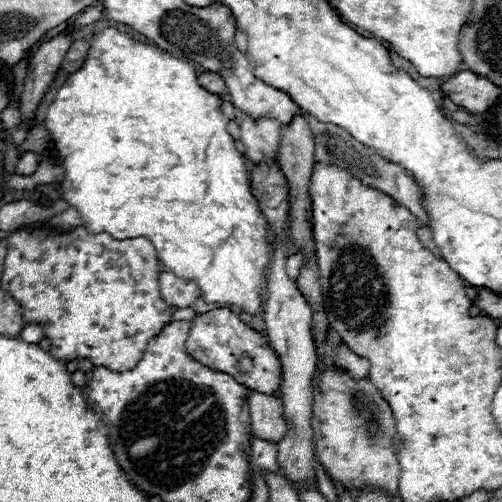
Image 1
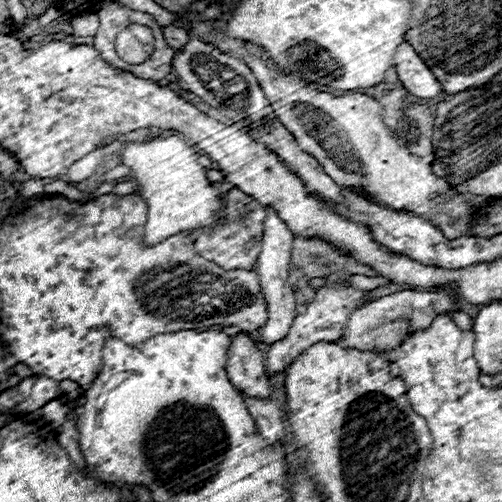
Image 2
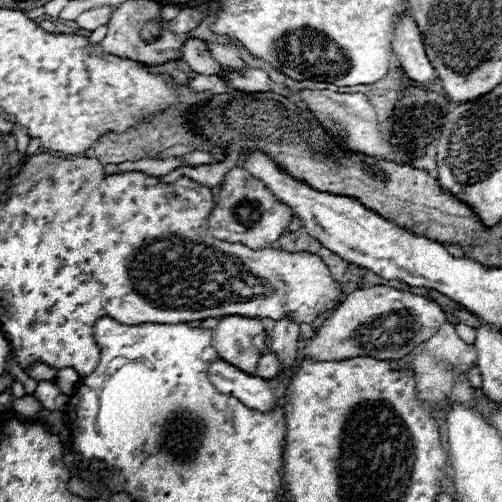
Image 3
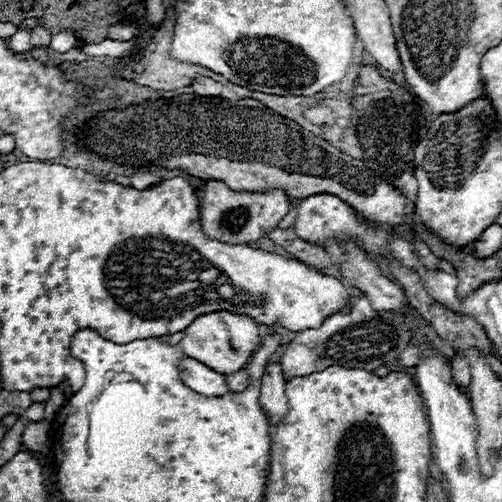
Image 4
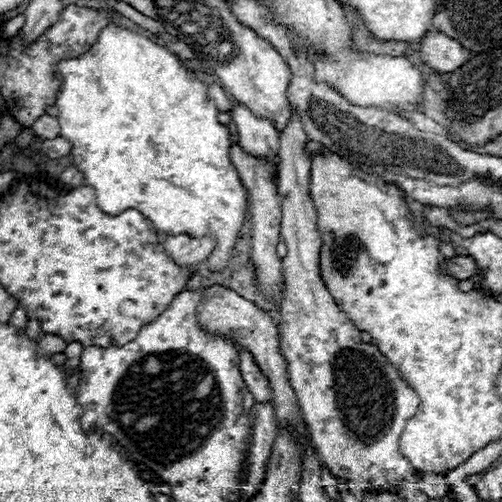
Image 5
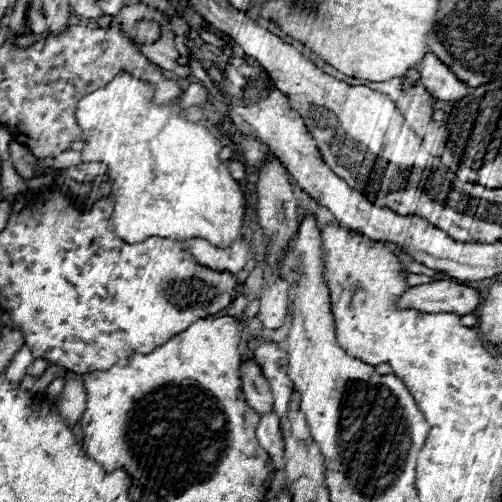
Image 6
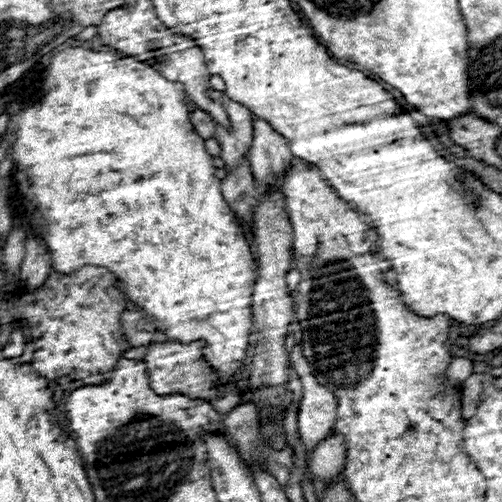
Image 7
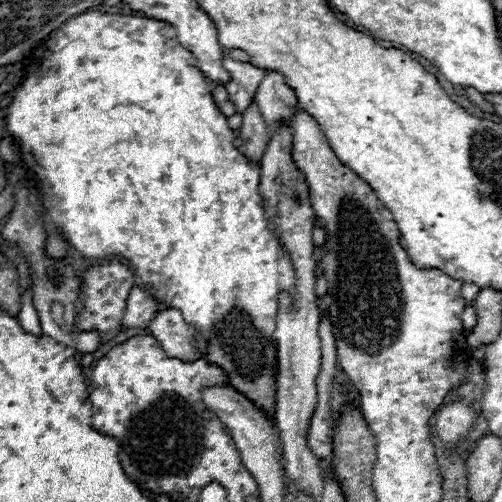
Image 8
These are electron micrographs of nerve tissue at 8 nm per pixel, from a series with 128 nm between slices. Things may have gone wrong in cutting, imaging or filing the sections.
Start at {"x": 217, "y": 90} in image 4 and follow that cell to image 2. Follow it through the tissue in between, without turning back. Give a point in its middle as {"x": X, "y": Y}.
{"x": 177, "y": 37}

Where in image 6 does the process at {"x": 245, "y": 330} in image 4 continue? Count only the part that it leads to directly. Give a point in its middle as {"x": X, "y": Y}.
{"x": 258, "y": 395}

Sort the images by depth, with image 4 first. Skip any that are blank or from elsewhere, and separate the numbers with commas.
4, 3, 2, 6, 5, 1, 7, 8

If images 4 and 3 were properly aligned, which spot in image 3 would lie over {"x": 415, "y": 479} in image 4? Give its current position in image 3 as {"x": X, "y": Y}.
{"x": 427, "y": 473}

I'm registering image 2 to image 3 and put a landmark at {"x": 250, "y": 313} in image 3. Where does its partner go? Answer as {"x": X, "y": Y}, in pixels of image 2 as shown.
{"x": 248, "y": 322}

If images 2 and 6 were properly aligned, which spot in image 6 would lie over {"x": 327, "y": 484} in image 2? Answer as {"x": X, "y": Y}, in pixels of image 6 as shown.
{"x": 322, "y": 478}

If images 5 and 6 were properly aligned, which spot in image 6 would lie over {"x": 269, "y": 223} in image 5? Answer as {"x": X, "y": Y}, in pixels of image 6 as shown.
{"x": 279, "y": 252}

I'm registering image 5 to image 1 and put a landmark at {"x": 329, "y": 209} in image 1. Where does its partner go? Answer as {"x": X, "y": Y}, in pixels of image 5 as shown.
{"x": 318, "y": 179}

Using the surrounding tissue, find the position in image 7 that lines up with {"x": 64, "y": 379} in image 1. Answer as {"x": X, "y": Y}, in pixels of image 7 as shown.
{"x": 39, "y": 405}

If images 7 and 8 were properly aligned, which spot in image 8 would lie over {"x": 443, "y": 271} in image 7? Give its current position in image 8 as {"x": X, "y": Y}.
{"x": 464, "y": 234}

